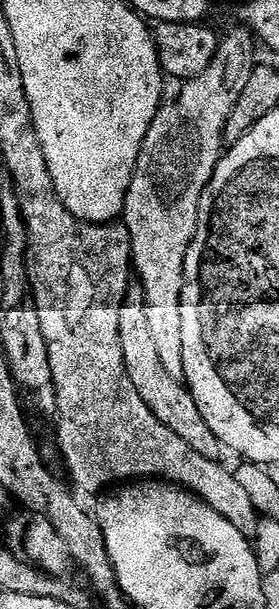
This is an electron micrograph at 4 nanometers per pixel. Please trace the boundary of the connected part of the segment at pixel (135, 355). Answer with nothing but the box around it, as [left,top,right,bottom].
[118,289,222,459]

